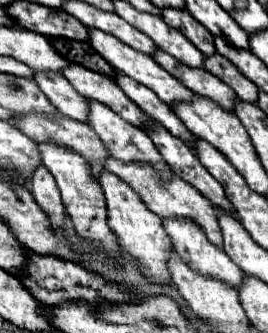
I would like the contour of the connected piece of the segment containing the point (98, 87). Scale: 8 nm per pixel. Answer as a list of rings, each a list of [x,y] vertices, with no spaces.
[[[70,64],[64,70],[64,76],[84,98],[92,98],[108,106],[112,112],[116,112],[130,124],[144,128],[144,124],[150,122],[150,118],[120,90],[120,86],[104,74],[92,72],[80,64]]]

